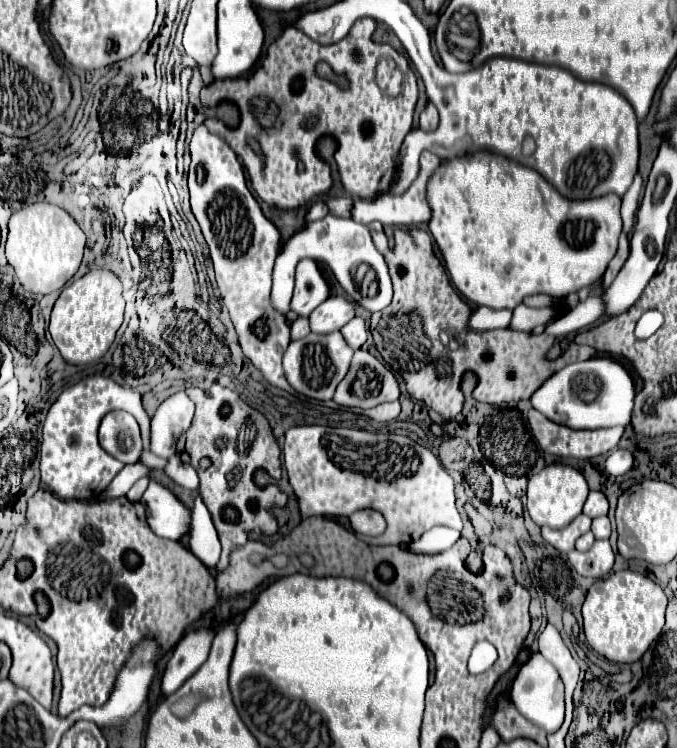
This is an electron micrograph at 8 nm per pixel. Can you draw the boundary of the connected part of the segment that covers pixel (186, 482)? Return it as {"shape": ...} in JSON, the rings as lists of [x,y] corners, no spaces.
{"shape":[[[177,454],[167,460],[167,466],[163,470],[175,484],[179,484],[183,488],[189,488],[189,490],[197,490],[199,488],[199,478],[197,478],[195,468],[191,464],[181,462],[181,458]]]}

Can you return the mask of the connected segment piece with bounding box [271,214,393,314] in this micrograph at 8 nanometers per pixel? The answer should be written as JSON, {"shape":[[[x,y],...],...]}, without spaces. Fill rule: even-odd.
{"shape":[[[327,214],[321,220],[307,222],[299,232],[295,232],[281,248],[275,268],[273,268],[273,290],[271,290],[271,304],[277,308],[277,312],[287,314],[291,296],[293,296],[293,278],[295,278],[295,266],[303,258],[311,258],[315,262],[327,262],[329,268],[333,270],[337,282],[341,288],[365,310],[369,312],[381,312],[383,308],[389,306],[393,300],[393,286],[391,278],[387,272],[387,264],[381,256],[381,252],[375,248],[371,232],[379,230],[381,222],[371,222],[371,224],[357,224],[351,218],[337,218]],[[361,266],[367,266],[367,274],[363,276]]]}

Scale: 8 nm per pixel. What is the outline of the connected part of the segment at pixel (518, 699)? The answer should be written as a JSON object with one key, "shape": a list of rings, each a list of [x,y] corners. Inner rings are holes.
{"shape":[[[531,654],[529,660],[519,668],[511,686],[511,702],[529,722],[537,724],[545,732],[555,732],[563,724],[563,682],[553,664],[541,654]]]}

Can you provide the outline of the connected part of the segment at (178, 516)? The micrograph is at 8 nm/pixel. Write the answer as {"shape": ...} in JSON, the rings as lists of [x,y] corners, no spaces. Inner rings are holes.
{"shape":[[[149,484],[141,504],[145,504],[147,522],[157,536],[179,542],[189,534],[191,510],[169,488],[161,484]]]}

